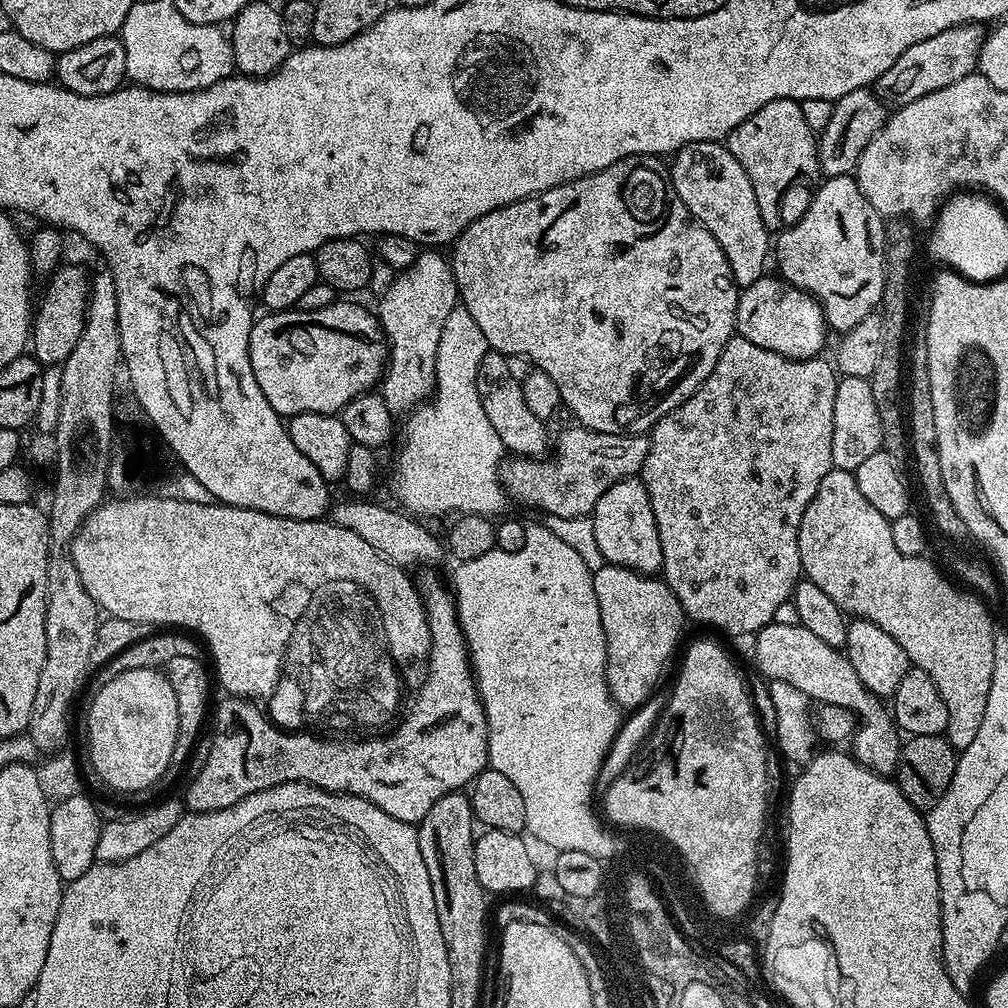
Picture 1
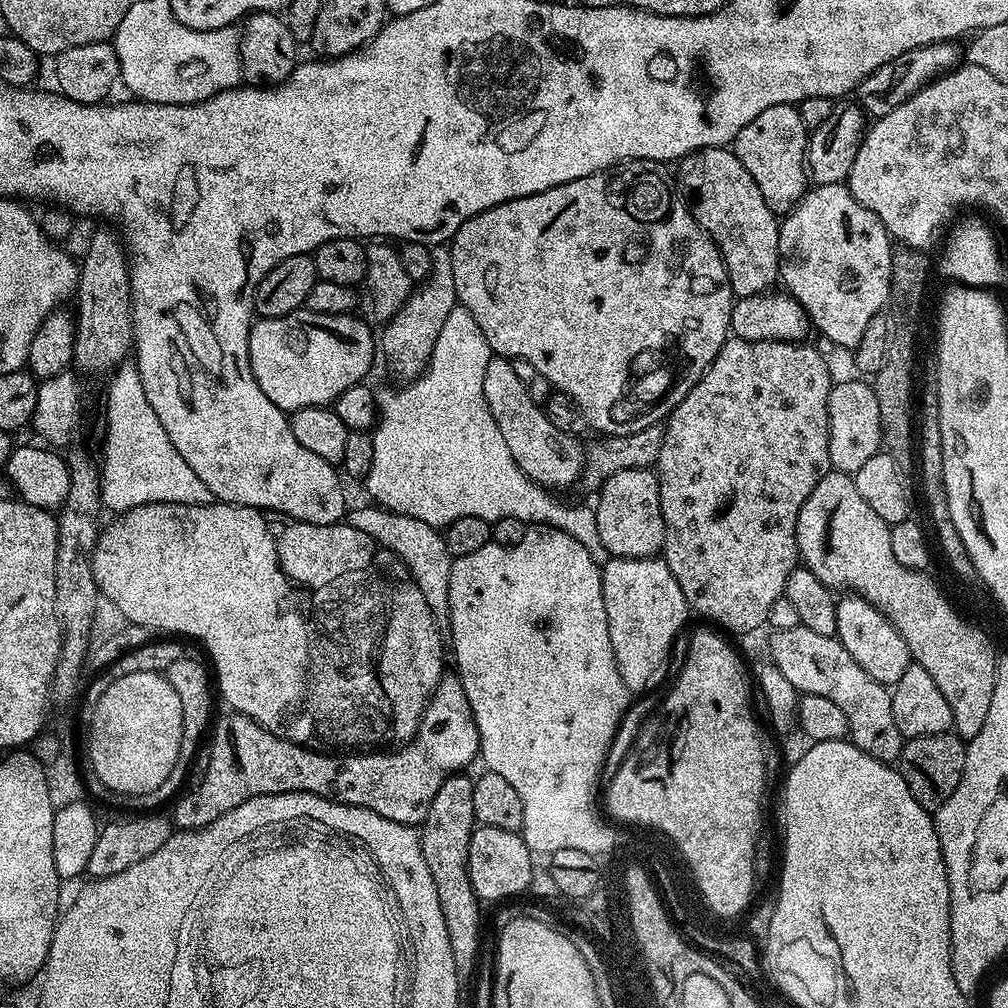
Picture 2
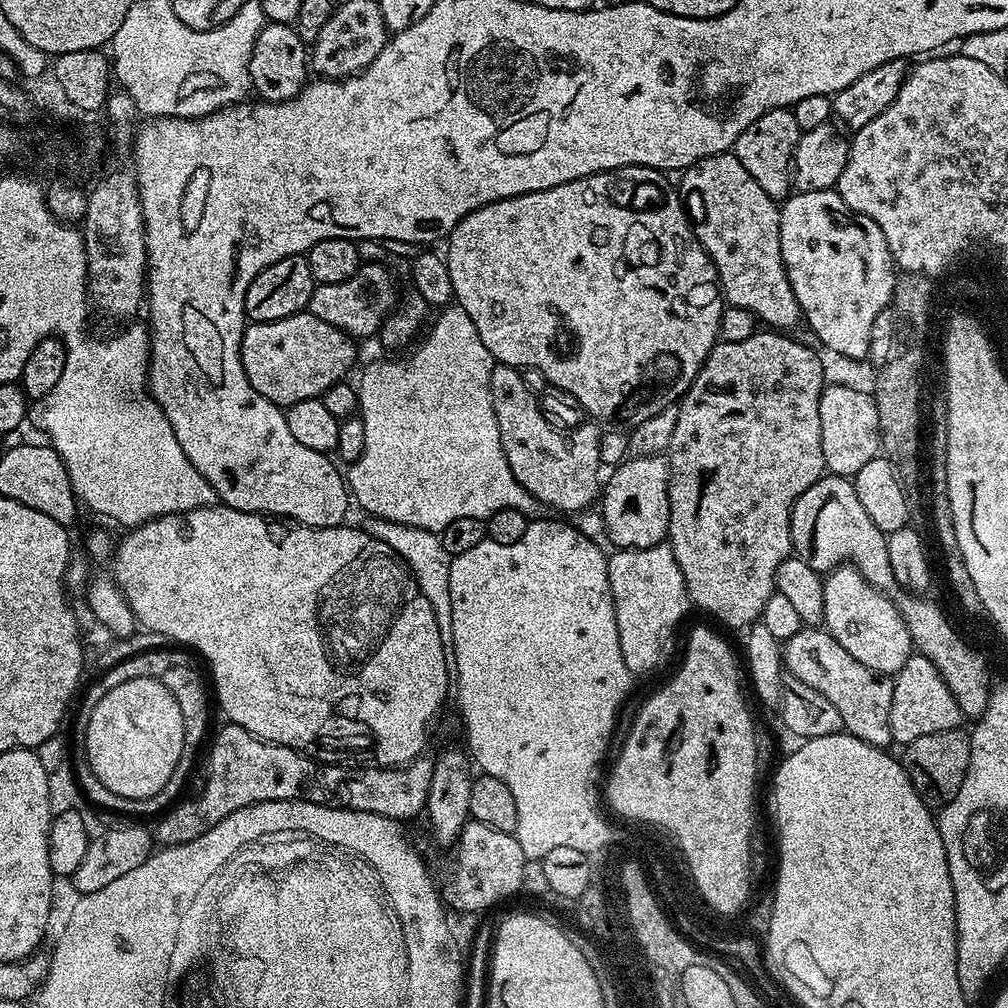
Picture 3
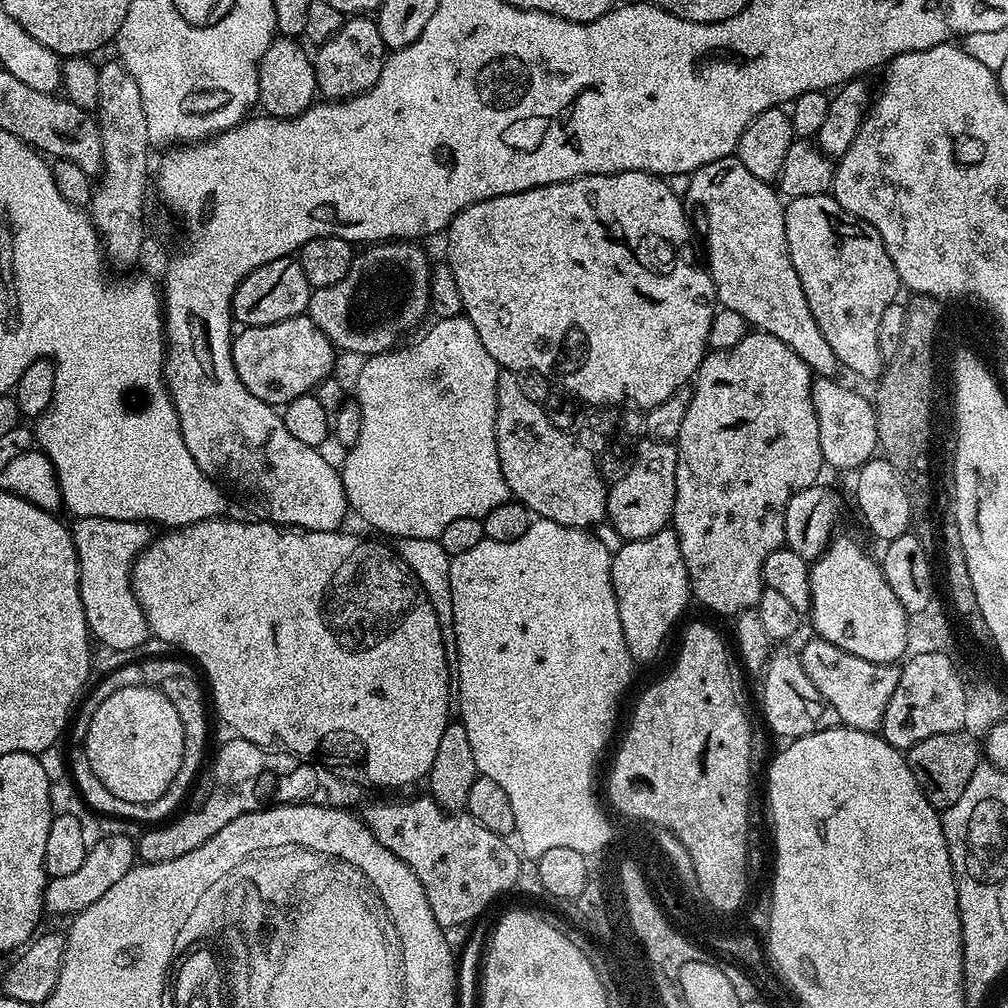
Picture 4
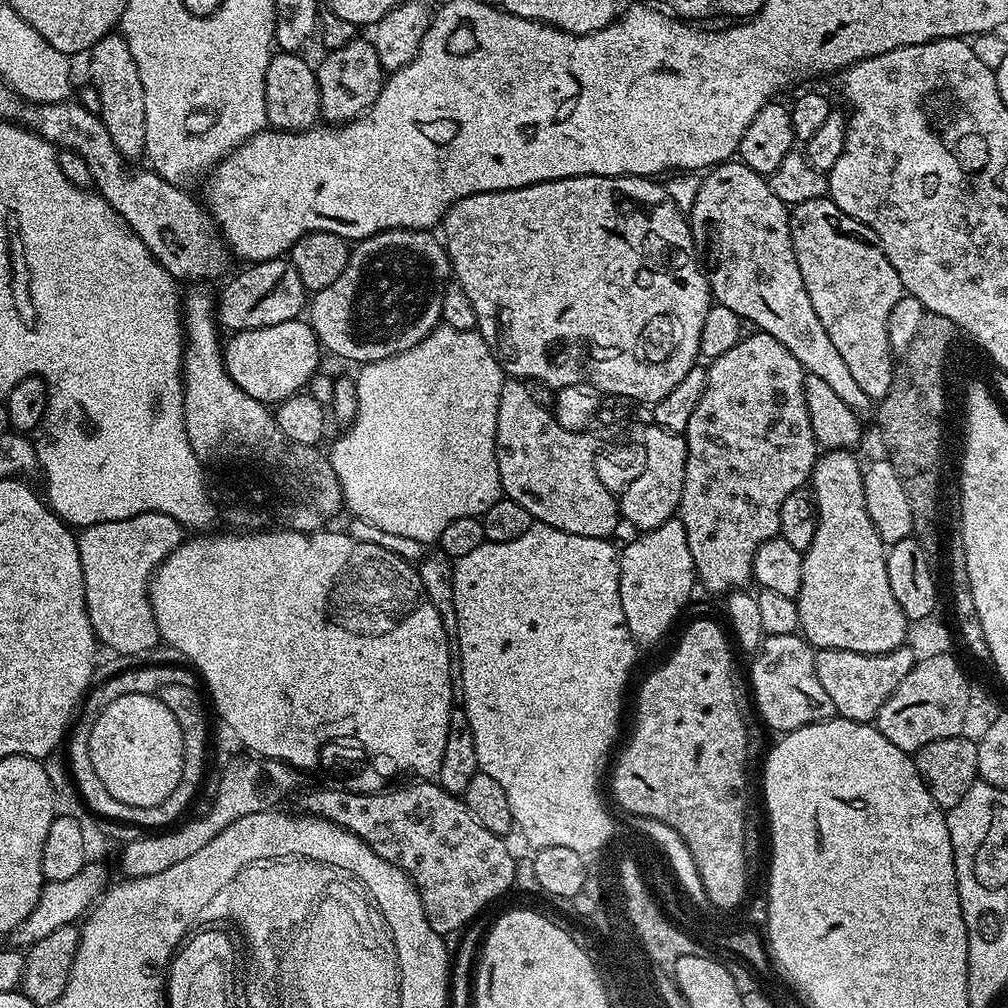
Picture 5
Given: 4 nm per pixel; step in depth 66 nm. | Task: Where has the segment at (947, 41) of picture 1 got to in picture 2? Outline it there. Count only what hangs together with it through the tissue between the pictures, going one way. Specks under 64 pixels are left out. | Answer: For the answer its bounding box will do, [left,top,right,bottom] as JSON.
[858,42,962,118]

